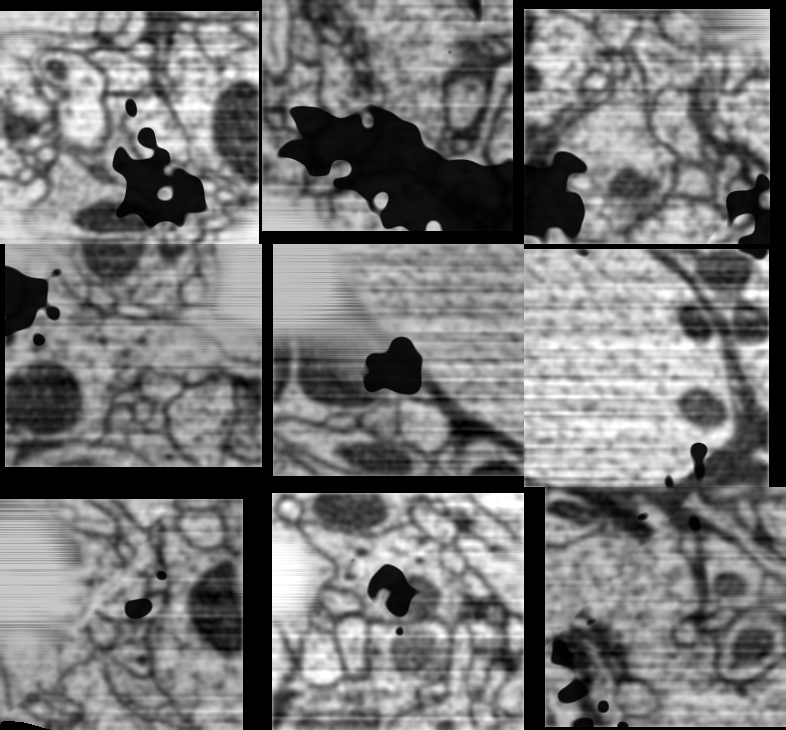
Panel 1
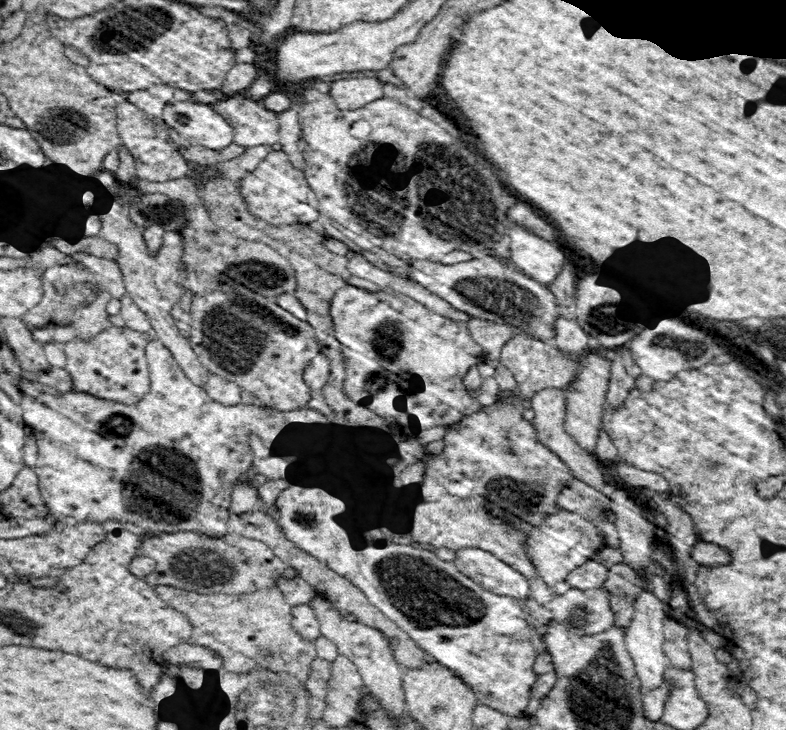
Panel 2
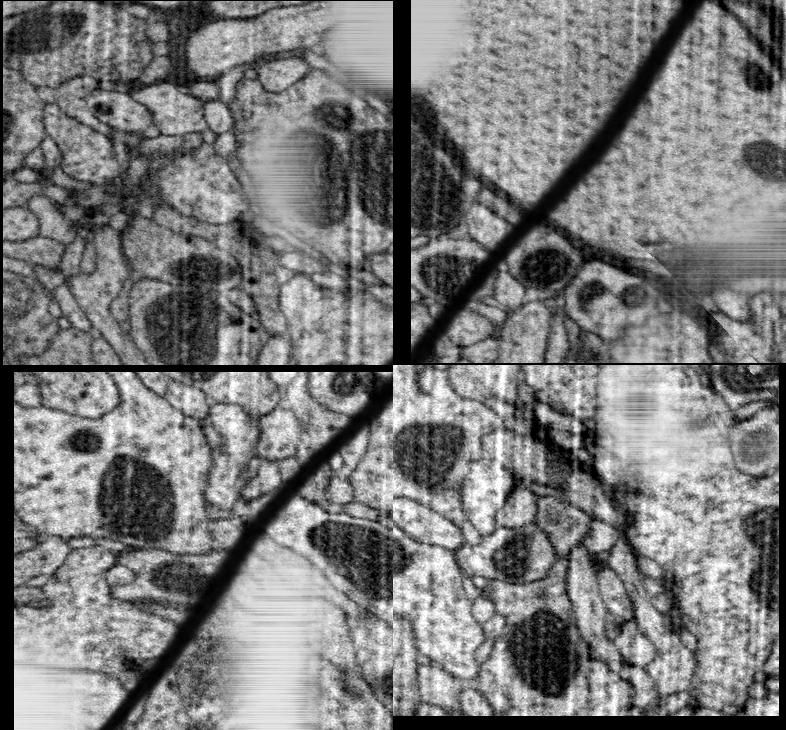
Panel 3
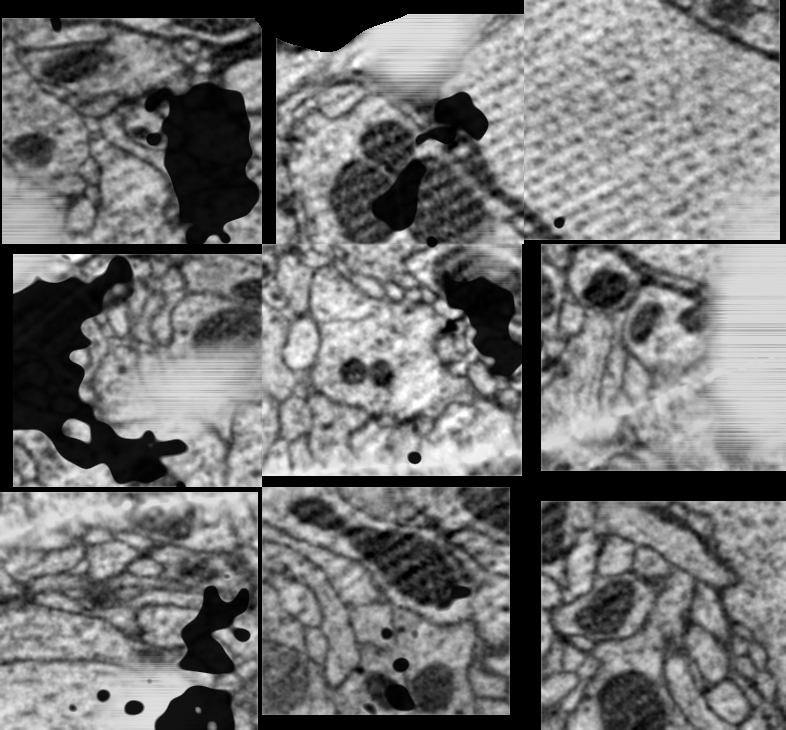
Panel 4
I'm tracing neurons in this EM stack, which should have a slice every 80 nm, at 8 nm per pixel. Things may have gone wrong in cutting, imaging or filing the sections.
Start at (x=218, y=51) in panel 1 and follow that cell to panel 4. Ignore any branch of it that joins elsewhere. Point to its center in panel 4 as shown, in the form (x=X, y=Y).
(x=334, y=102)

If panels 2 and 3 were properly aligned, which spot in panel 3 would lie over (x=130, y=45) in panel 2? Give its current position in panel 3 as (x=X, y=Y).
(x=52, y=43)

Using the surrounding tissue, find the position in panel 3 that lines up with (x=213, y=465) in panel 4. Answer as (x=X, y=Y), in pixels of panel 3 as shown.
(x=189, y=459)

